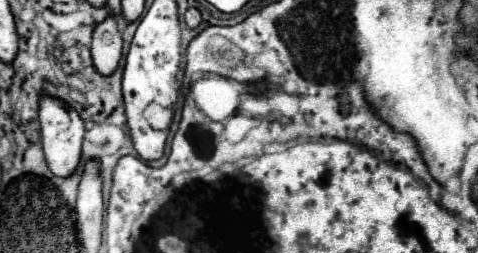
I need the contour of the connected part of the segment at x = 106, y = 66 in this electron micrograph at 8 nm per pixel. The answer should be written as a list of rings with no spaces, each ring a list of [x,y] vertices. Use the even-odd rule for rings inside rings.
[[[107,16],[93,28],[93,42],[91,42],[91,56],[95,68],[109,76],[115,72],[121,60],[121,34],[117,30],[115,16]]]

